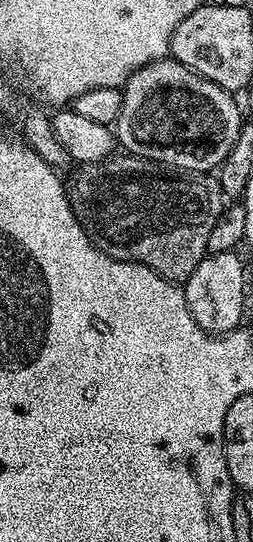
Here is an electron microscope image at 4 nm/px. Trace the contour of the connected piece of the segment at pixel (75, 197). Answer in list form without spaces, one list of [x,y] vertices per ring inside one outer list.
[[[113,153],[107,159],[97,163],[79,164],[72,173],[72,180],[67,180],[66,183],[68,204],[74,213],[74,217],[80,222],[80,228],[87,233],[89,243],[101,255],[107,255],[109,259],[121,259],[124,263],[140,263],[143,267],[149,267],[155,275],[161,275],[162,278],[169,281],[186,281],[190,277],[190,273],[194,273],[194,269],[198,269],[198,265],[203,261],[204,256],[208,254],[210,229],[214,229],[218,217],[224,212],[226,206],[224,190],[220,187],[220,180],[215,174],[169,169],[159,163],[153,163],[151,159],[142,159],[127,153]]]

